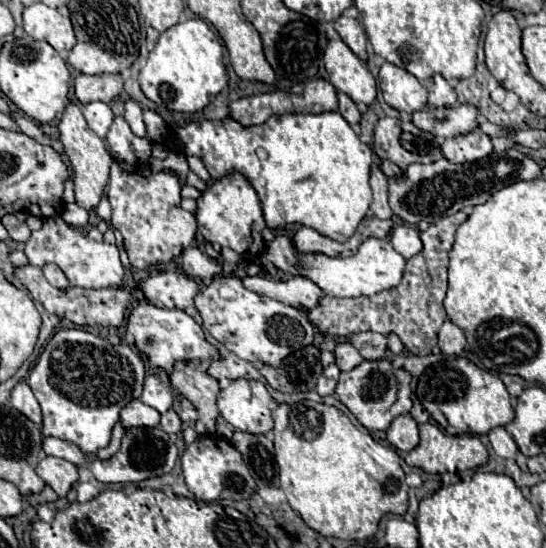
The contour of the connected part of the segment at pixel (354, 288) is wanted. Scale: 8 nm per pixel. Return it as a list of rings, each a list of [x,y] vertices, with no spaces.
[[[277,236],[273,242],[267,242],[265,258],[271,260],[279,270],[293,276],[307,276],[329,296],[373,296],[381,290],[395,288],[401,282],[405,270],[405,258],[395,252],[389,238],[367,238],[355,256],[349,258],[329,258],[325,254],[297,254],[291,246],[289,236]]]

